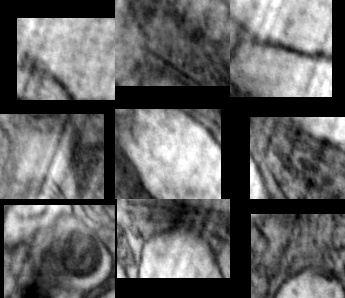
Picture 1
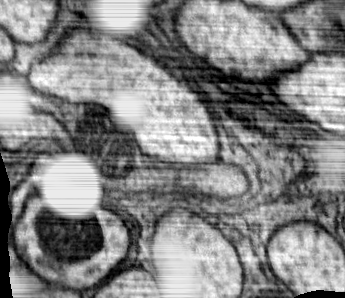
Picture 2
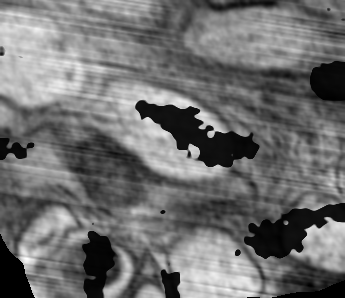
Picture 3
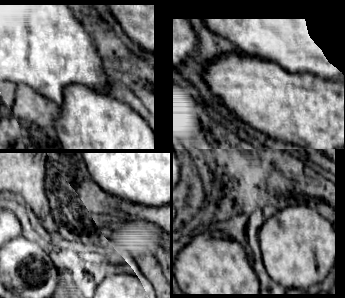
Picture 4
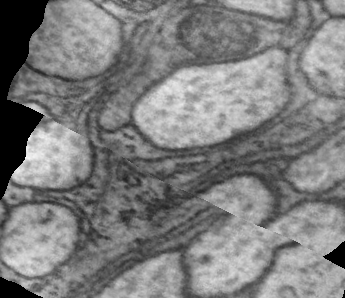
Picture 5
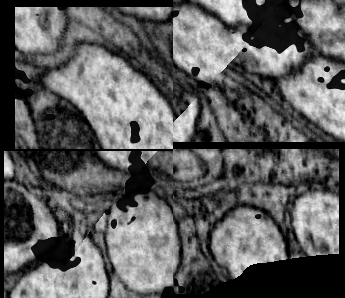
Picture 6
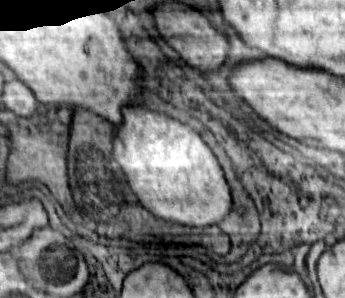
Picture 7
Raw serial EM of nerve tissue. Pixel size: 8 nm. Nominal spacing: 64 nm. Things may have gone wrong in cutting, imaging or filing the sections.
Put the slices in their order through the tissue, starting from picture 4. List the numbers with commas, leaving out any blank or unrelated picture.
4, 7, 1, 3, 5, 6, 2

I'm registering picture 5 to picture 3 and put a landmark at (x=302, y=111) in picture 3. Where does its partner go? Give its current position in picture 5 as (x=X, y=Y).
(x=149, y=231)

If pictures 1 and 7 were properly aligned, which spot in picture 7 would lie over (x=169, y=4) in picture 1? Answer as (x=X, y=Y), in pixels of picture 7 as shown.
(x=146, y=29)

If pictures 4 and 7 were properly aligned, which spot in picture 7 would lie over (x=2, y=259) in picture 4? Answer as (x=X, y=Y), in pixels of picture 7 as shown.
(x=30, y=254)

